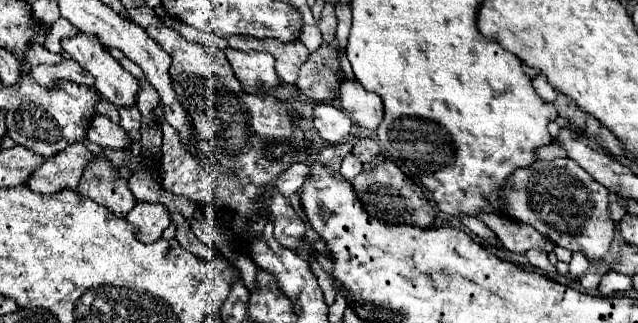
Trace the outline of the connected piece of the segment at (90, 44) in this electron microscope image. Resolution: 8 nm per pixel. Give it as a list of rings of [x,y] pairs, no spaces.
[[[78,32],[76,36],[72,38],[64,38],[62,40],[62,48],[64,52],[76,60],[84,70],[88,70],[96,82],[94,82],[94,88],[104,96],[108,98],[110,102],[114,102],[116,106],[130,106],[136,102],[136,94],[138,94],[138,80],[126,72],[118,60],[112,58],[110,50],[104,46],[104,44],[98,44],[98,36],[88,36],[86,32]]]

